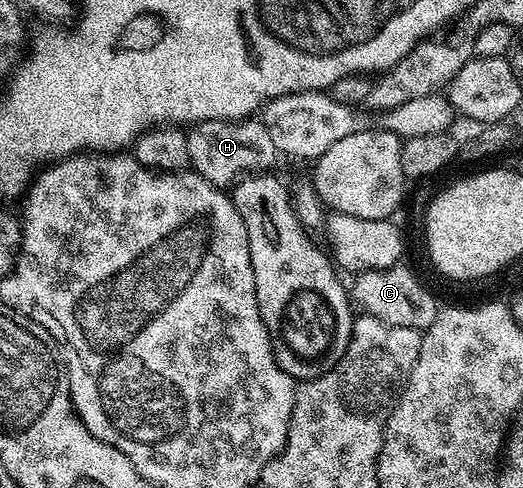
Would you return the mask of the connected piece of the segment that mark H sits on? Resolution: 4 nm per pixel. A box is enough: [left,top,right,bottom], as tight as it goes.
[186,118,277,189]

